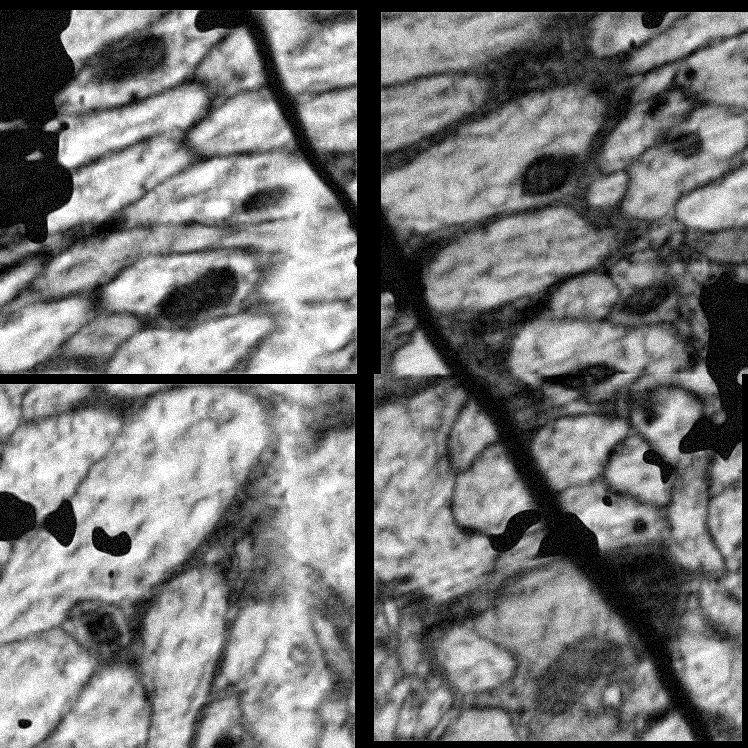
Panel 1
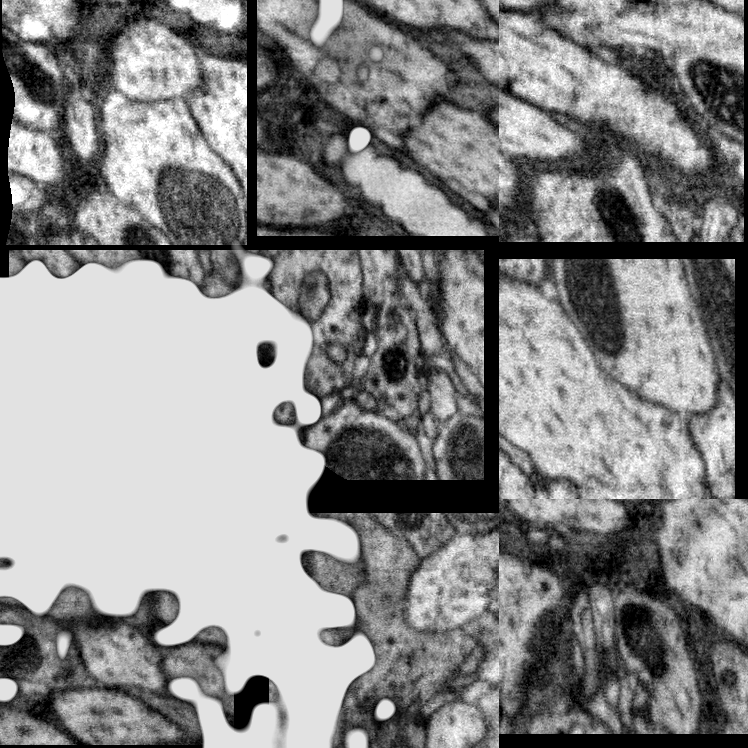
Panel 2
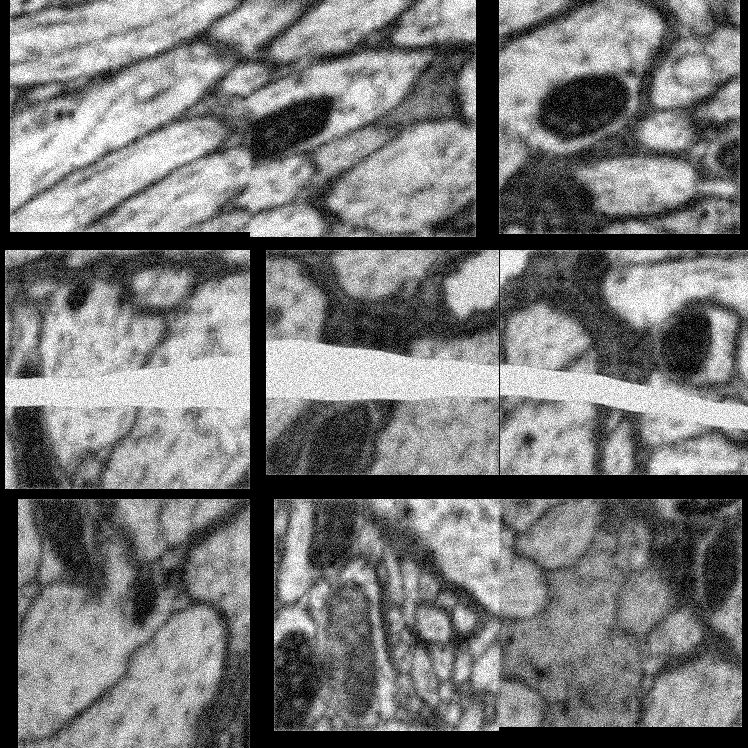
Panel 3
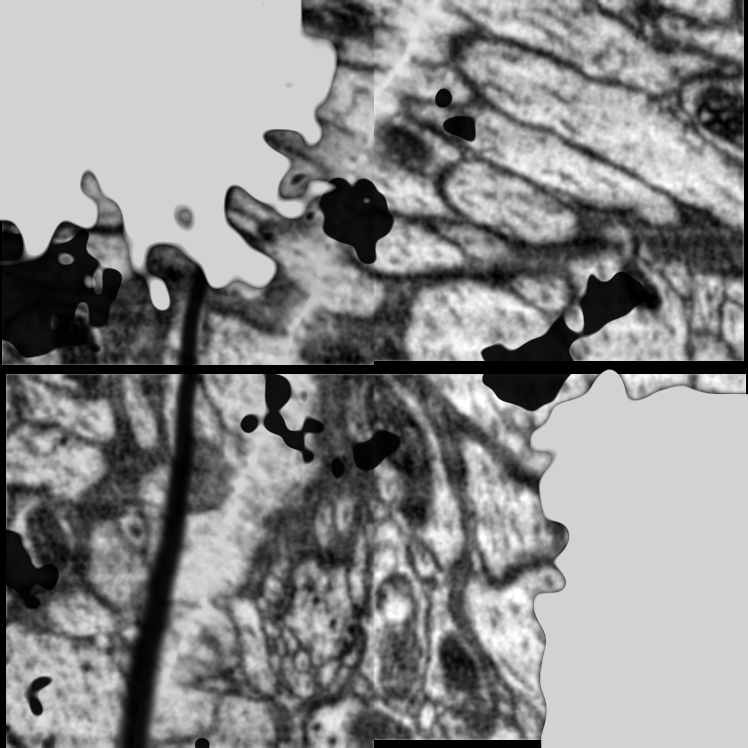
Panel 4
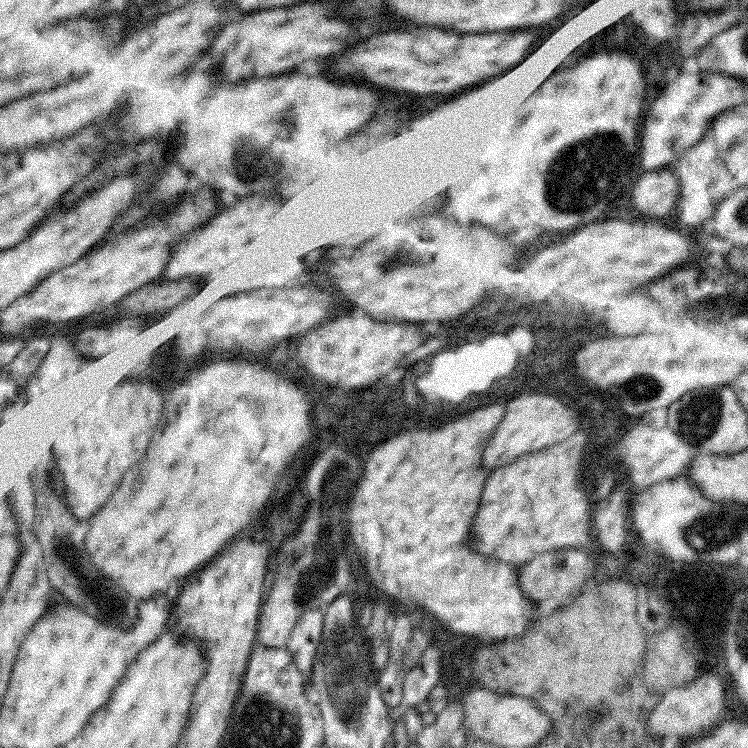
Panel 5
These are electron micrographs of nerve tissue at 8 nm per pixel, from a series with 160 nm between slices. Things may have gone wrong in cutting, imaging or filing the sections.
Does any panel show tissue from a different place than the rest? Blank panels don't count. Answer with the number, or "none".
none

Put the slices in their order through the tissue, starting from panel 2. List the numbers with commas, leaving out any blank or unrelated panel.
2, 4, 3, 5, 1

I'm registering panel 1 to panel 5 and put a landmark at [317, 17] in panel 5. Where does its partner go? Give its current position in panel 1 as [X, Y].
[310, 68]

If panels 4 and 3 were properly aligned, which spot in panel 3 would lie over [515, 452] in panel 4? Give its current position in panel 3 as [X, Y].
[222, 461]

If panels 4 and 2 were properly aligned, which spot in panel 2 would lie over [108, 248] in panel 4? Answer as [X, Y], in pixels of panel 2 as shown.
[84, 10]

